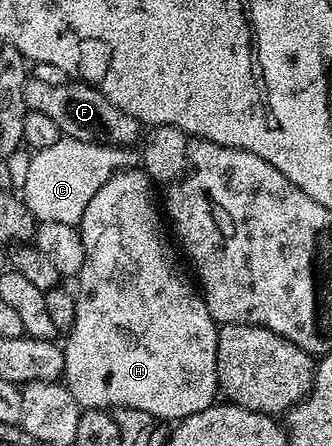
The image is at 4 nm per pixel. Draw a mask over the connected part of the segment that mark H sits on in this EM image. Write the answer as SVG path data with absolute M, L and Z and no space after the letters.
M128 168L115 172L112 178L108 178L108 182L104 182L104 186L100 186L100 190L96 190L92 202L88 202L88 206L82 215L80 231L84 242L84 250L86 251L86 261L76 277L76 283L78 283L74 301L76 318L74 319L74 325L68 330L67 336L70 337L67 338L66 344L64 343L64 370L62 376L66 388L72 394L72 398L76 398L79 409L104 408L113 410L115 408L131 408L132 410L144 410L144 414L152 414L156 419L163 422L177 422L186 416L200 414L200 410L210 407L219 395L216 346L218 345L220 325L212 318L206 301L196 291L195 285L193 283L190 285L186 281L186 276L182 273L177 258L174 257L175 245L172 243L171 237L168 235L167 225L164 223L164 216L160 211L159 201L156 199L155 185L145 171L138 169L137 172L134 168Z

